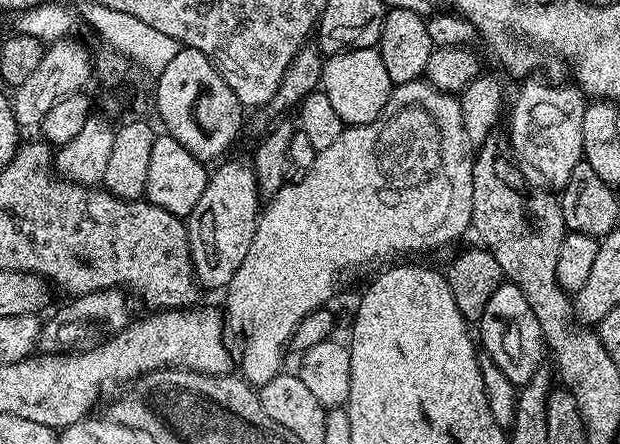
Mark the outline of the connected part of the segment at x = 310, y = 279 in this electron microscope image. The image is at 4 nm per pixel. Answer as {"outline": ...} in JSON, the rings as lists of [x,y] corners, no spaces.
{"outline":[[[427,80],[407,82],[393,89],[388,98],[386,108],[370,124],[358,124],[349,126],[330,144],[330,148],[319,151],[314,164],[309,170],[303,171],[300,178],[289,181],[280,191],[271,195],[272,202],[263,207],[260,216],[256,220],[254,241],[250,244],[250,252],[242,259],[242,265],[238,272],[228,281],[226,293],[228,293],[228,312],[233,320],[240,325],[240,334],[244,337],[244,347],[238,350],[238,366],[241,366],[243,377],[253,387],[265,386],[276,374],[281,373],[284,362],[284,349],[289,349],[292,338],[296,334],[298,324],[310,312],[317,310],[319,306],[328,306],[331,298],[335,296],[336,289],[355,272],[359,266],[368,266],[379,258],[388,258],[391,254],[404,254],[407,250],[422,250],[426,246],[440,246],[443,242],[450,242],[459,234],[464,234],[472,226],[472,209],[474,208],[474,146],[469,142],[464,127],[464,116],[460,107],[460,99],[455,93],[440,90]]]}

